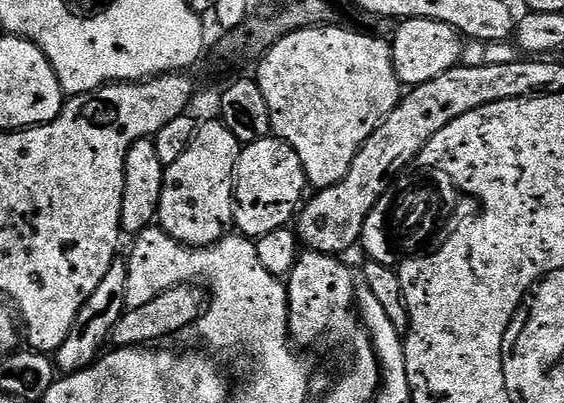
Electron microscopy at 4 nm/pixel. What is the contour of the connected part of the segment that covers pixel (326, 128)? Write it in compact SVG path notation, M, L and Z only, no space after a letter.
M327 26L325 28L296 30L284 38L280 38L280 42L276 42L276 46L269 48L265 56L257 61L256 69L257 68L258 73L256 73L256 79L260 90L264 93L264 102L268 102L268 114L270 115L270 126L273 135L288 146L292 146L292 150L296 150L296 154L304 166L307 185L314 190L336 186L336 182L340 182L346 177L348 170L354 165L356 154L364 146L364 142L368 142L370 135L386 121L388 114L392 114L392 110L400 103L404 95L404 85L402 81L398 79L398 74L394 69L394 53L391 45L387 43L387 41L376 38L375 36L360 34L352 28Z

